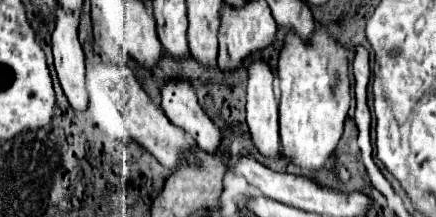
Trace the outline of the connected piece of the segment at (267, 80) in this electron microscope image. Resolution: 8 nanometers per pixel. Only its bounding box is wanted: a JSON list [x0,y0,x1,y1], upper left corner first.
[248,61,280,161]

